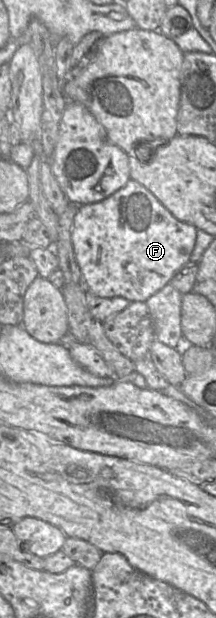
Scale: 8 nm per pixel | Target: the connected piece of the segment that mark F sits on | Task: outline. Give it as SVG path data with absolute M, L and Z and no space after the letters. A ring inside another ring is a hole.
M134 180L108 198L78 206L71 230L76 262L89 293L101 298L122 297L130 302L146 302L160 291L190 261L197 228L177 220L159 200Z

